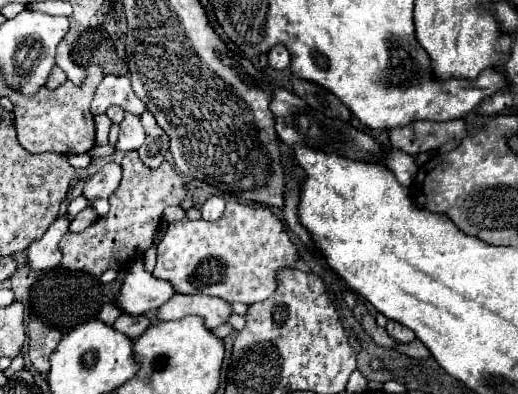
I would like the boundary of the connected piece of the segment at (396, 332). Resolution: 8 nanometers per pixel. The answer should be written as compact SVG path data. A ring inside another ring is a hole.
M393 320L387 322L387 332L401 344L407 344L407 342L415 340L415 334L409 328L405 328L405 326L401 326L399 322L393 322Z

